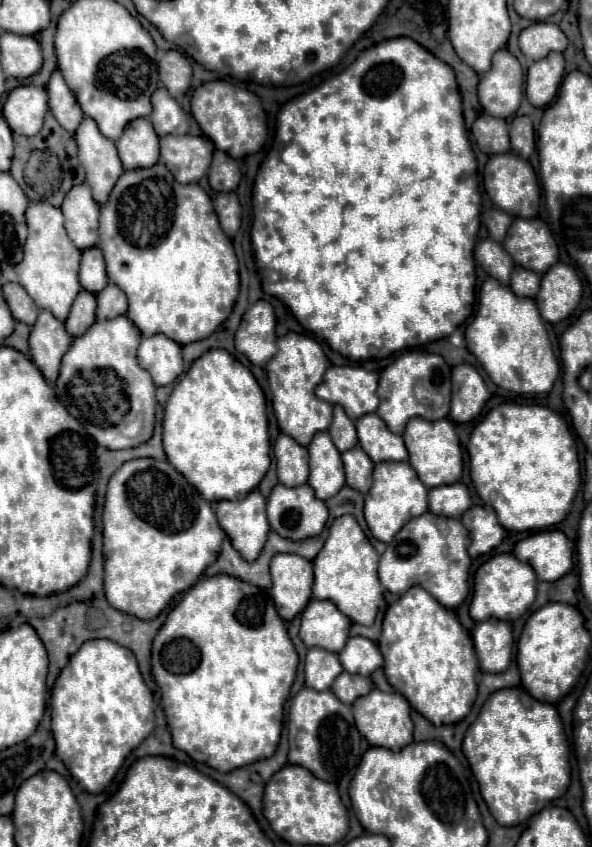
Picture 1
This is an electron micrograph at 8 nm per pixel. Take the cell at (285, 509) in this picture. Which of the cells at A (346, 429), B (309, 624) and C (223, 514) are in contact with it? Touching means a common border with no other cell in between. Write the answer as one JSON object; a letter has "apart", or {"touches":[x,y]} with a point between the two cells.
{"A":"apart","B":"apart","C":{"touches":[266,515]}}

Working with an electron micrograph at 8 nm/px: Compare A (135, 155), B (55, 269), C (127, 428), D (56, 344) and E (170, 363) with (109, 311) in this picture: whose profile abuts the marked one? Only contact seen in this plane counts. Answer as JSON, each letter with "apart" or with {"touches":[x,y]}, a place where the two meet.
{"A":"apart","B":"apart","C":{"touches":[110,319]},"D":"apart","E":"apart"}

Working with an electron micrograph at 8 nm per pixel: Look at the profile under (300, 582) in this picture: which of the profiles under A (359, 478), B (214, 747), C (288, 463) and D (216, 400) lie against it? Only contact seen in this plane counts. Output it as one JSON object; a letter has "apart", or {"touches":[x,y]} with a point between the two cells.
{"A":"apart","B":{"touches":[275,607]},"C":"apart","D":"apart"}

